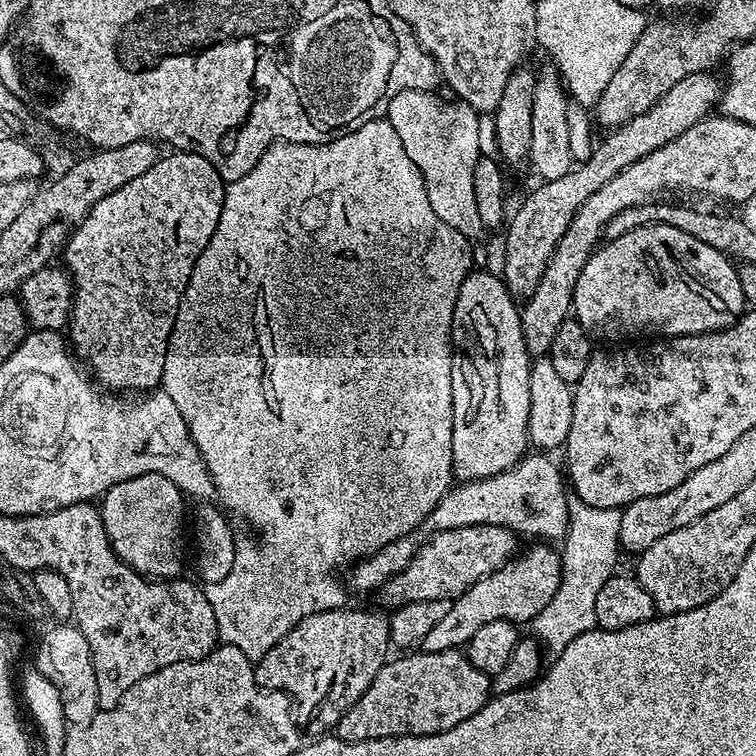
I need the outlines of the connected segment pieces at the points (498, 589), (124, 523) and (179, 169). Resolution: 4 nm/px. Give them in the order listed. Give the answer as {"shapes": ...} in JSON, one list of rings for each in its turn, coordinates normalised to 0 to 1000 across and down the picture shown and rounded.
{"shapes":[[[[725,717],[700,720],[704,721],[694,730],[692,726],[659,754],[627,770],[622,780],[616,780],[598,795],[598,804],[590,807],[590,813],[569,832],[569,839],[563,839],[560,861],[612,858],[624,848],[627,839],[632,839],[632,833],[643,828],[643,823],[675,820],[684,828],[692,828],[693,824],[697,827],[704,823],[722,806],[722,799],[733,790],[739,775],[741,730]]],[[[188,627],[183,632],[172,632],[167,638],[156,638],[144,651],[139,651],[130,667],[132,689],[148,720],[151,733],[177,757],[197,765],[233,765],[238,757],[238,729],[243,725],[243,665],[242,651],[225,638],[225,632],[214,632],[214,627]]],[[[228,198],[224,202],[224,206],[222,202],[213,205],[206,217],[198,220],[198,225],[193,225],[193,230],[167,241],[164,246],[146,257],[140,257],[138,262],[123,271],[115,283],[111,284],[110,291],[95,303],[82,328],[82,340],[85,339],[82,349],[90,364],[95,366],[98,377],[95,415],[91,418],[87,430],[87,444],[93,451],[94,464],[98,467],[102,478],[119,493],[120,501],[134,515],[147,516],[153,521],[189,521],[213,512],[217,501],[217,485],[220,484],[220,463],[222,462],[225,442],[235,415],[238,397],[243,392],[249,369],[257,357],[257,347],[262,347],[267,331],[278,320],[278,315],[288,296],[288,288],[294,283],[299,241],[288,230],[286,221],[278,214],[272,214],[272,209],[267,209],[255,201]]]]}

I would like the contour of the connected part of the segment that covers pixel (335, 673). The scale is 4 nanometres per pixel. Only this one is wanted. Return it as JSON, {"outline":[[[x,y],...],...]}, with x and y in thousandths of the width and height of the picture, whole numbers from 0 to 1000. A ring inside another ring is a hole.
{"outline":[[[434,804],[430,810],[429,806],[419,807],[399,817],[399,823],[394,823],[378,844],[362,849],[362,854],[357,854],[357,860],[337,874],[340,902],[356,915],[377,915],[386,922],[396,940],[398,937],[402,942],[413,942],[427,934],[429,925],[450,931],[451,938],[462,937],[474,929],[489,902],[495,902],[500,886],[505,886],[516,868],[516,820],[507,808],[503,810]]]}

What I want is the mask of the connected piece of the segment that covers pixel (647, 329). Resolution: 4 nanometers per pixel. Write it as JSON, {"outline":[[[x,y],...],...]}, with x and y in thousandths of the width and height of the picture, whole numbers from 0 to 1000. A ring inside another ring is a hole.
{"outline":[[[861,296],[844,304],[833,304],[833,310],[823,310],[823,315],[803,319],[798,325],[790,327],[783,340],[775,347],[770,362],[765,362],[765,373],[759,378],[759,389],[757,390],[759,422],[784,446],[800,444],[804,450],[815,450],[810,452],[829,451],[825,450],[829,444],[882,447],[885,444],[911,444],[925,439],[946,439],[950,434],[964,434],[967,429],[972,429],[985,407],[987,398],[978,372],[975,351],[956,333],[944,331],[944,325],[934,325],[934,320],[923,320],[923,315],[918,315],[913,310],[902,310],[902,304],[892,304],[892,299],[881,299],[880,296]]]}

